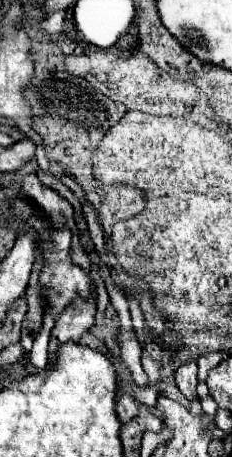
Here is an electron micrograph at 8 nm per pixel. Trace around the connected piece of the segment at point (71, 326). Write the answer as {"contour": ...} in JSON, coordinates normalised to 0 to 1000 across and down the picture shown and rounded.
{"contour":[[[409,632],[392,637],[392,650],[366,654],[323,654],[246,698],[228,729],[220,729],[220,746],[211,746],[211,799],[228,799],[254,755],[289,751],[289,746],[341,746],[358,737],[358,729],[375,729],[409,702]]]}

